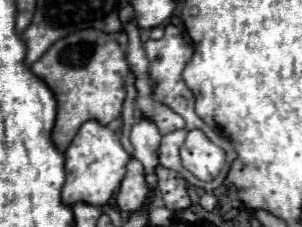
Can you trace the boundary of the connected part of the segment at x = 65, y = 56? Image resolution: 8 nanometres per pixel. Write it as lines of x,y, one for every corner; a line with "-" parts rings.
87,28
55,42
33,66
31,72
41,78
57,100
57,120
51,132
57,150
65,152
79,126
87,120
97,120
107,126
121,116
125,100
125,82
129,64
125,52
111,34

